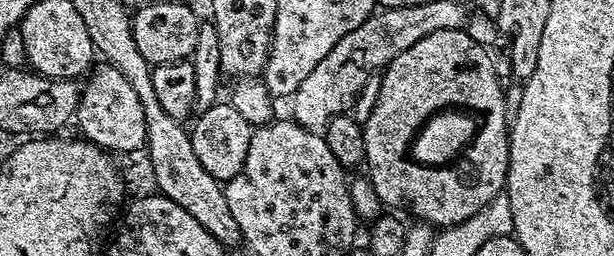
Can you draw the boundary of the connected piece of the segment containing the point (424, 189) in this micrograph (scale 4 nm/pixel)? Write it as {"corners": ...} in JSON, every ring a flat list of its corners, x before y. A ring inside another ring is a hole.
{"corners":[[462,28,441,30,427,35,419,42,413,44,408,50,401,51,399,55,386,65,386,68,382,70,380,76,380,94,377,95,376,106,373,107,373,113,370,115,366,124,362,126,364,133,364,155,366,172,369,174,373,187,377,191,377,195,383,200,384,206,391,207,391,205,403,205,407,204,413,212,416,213,420,222,426,223,432,227,446,227,448,225,456,225,461,223,465,219,469,219,473,215,477,215,477,211,481,211,481,207,491,204,491,200,495,198,499,193,504,192,507,183,507,168,509,167,509,147,511,146,509,140,509,105,507,109,507,101,503,98,503,89,499,86,499,77,495,74,495,65,491,62,491,57,486,48,480,45,479,42,471,38],[449,117,455,117,455,121,461,121,461,129,485,129,485,151,471,151,469,155,469,163,461,163,461,169,457,169,457,173,461,177,445,177,445,181,449,183,447,187,449,189,439,189,439,187,445,187,445,181,437,179,437,177,425,177,425,169,427,173,447,173,449,167,443,167,443,163,439,163,439,147,433,147,435,143,435,127,417,127,417,125,437,125,437,129,447,131,447,119]]}

